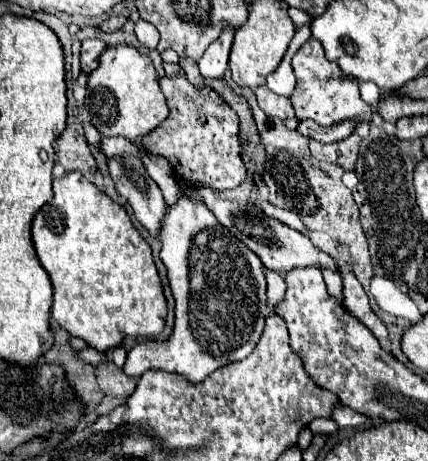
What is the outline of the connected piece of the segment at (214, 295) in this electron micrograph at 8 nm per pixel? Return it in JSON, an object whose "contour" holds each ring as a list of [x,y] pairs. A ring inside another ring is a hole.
{"contour":[[[181,195],[175,207],[167,209],[167,221],[163,221],[161,231],[161,261],[167,267],[169,285],[175,297],[175,325],[173,333],[167,341],[143,339],[131,347],[127,353],[127,361],[123,371],[131,377],[141,377],[147,369],[163,369],[171,373],[179,373],[189,381],[203,381],[215,369],[245,359],[257,345],[265,317],[269,315],[267,309],[267,283],[263,273],[261,259],[245,247],[241,239],[231,235],[227,227],[223,227],[217,217],[205,207],[191,203],[185,195]]]}

